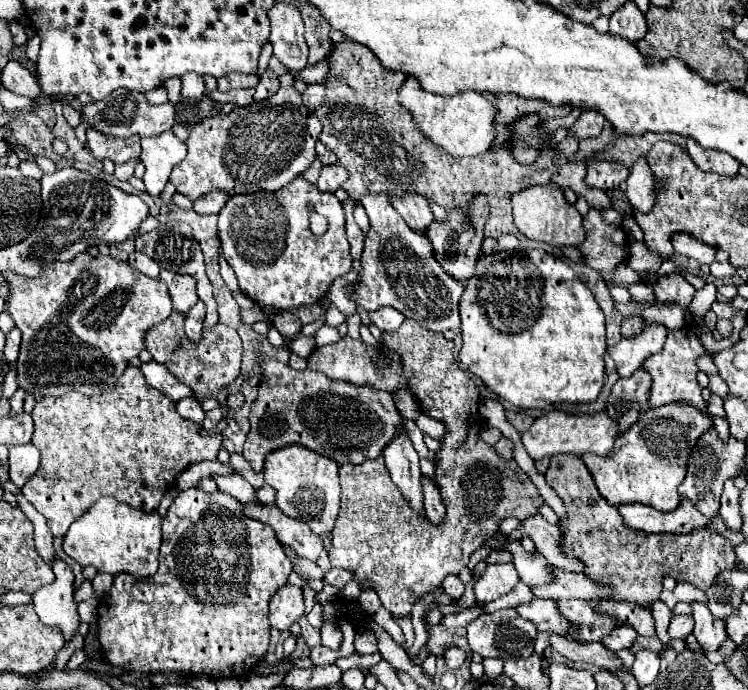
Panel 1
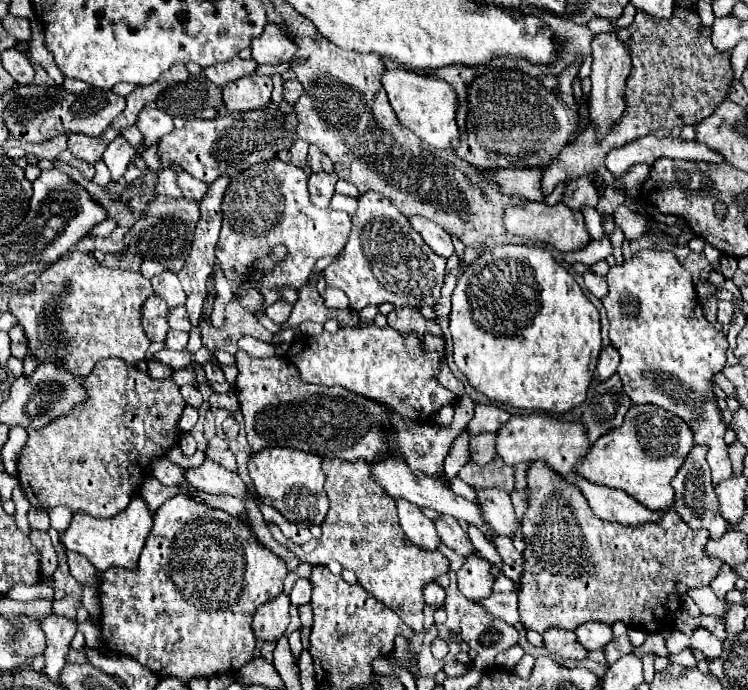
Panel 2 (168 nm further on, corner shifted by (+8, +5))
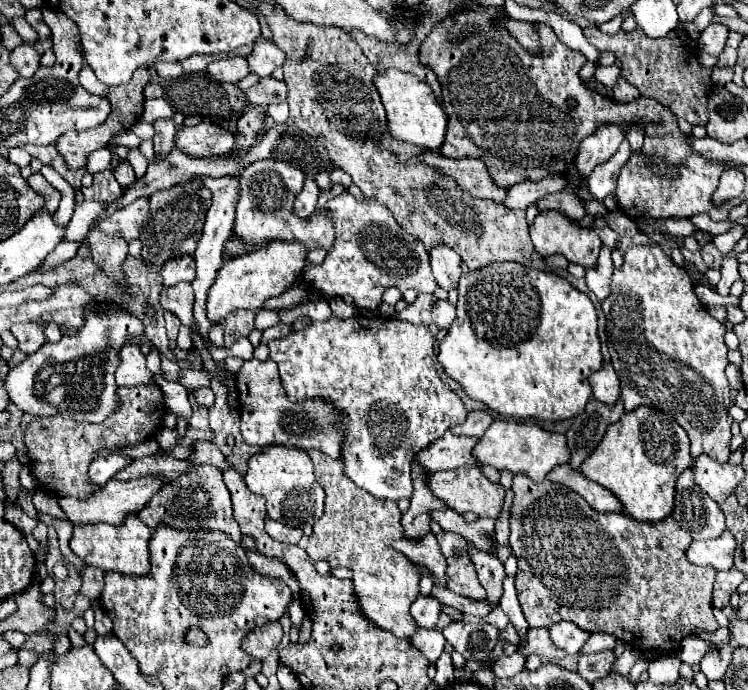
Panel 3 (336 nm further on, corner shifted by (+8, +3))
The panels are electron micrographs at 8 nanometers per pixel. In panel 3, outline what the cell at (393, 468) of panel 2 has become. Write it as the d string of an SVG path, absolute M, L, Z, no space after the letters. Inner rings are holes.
M358 313L350 319L330 317L326 321L312 321L302 331L288 333L282 339L268 341L270 359L276 361L280 371L282 387L290 401L306 401L310 397L324 397L334 403L344 415L344 441L342 441L342 461L344 475L348 475L356 485L384 499L412 497L412 477L410 463L412 457L428 443L436 441L446 433L450 425L458 425L466 417L466 409L460 397L448 387L446 381L438 377L434 367L434 339L436 325L412 325L408 321L366 317Z

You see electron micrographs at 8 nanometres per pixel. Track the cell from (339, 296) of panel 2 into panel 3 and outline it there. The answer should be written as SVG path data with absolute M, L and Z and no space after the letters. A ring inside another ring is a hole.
M264 309L264 311L258 311L254 323L256 323L256 329L258 329L258 331L264 331L266 327L278 325L278 323L280 323L278 311L276 311L276 309L272 309L272 311L266 311L266 309Z

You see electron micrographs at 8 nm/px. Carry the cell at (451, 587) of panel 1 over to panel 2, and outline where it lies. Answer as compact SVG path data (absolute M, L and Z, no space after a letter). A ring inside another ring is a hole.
M430 581L426 587L424 587L424 599L426 603L434 605L434 607L440 607L444 603L444 597L446 597L446 591L444 587L440 587L436 581Z

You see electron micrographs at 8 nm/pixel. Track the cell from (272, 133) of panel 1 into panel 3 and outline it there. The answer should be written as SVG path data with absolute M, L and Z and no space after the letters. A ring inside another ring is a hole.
M198 123L178 129L176 147L192 153L192 157L216 157L216 153L228 153L228 149L234 147L234 139L232 133L220 125Z

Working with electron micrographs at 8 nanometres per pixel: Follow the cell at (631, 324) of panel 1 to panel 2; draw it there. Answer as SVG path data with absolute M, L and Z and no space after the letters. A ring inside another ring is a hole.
M642 249L632 259L624 261L624 265L610 267L606 281L610 285L608 295L602 299L606 307L608 321L610 321L610 341L622 355L618 365L618 375L624 383L626 395L632 399L634 405L652 403L676 413L684 419L694 431L696 445L708 445L708 463L712 469L712 483L718 485L724 479L732 477L732 467L728 459L728 447L724 443L726 423L722 419L720 407L716 397L710 389L712 377L722 371L726 365L726 335L716 331L702 313L702 305L696 299L692 275L678 263L672 251L658 251L658 249Z

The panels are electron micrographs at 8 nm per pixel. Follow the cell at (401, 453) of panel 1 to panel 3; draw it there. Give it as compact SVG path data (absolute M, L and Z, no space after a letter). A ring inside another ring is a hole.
M428 533L428 537L424 537L424 541L420 541L420 545L412 545L412 541L398 539L392 543L392 549L398 549L400 553L404 553L412 563L426 567L430 571L430 575L438 581L438 585L446 589L446 561L444 561L440 547L436 545L436 537L432 533Z

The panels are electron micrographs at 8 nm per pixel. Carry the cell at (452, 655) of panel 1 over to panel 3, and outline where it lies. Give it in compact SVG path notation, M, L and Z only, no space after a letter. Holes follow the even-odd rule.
M418 629L412 637L410 637L410 643L430 661L434 663L442 651L444 651L444 635L436 629Z

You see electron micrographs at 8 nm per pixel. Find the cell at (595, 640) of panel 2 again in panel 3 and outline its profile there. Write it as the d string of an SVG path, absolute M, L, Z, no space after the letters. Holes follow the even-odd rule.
M560 621L552 627L548 627L550 631L550 639L554 641L554 645L558 649L564 649L566 653L580 653L582 645L588 641L588 633L582 631L580 627L568 623L568 621Z

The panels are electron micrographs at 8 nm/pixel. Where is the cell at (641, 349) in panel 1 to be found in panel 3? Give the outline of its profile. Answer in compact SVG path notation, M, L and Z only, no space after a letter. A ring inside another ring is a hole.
M606 363L600 371L596 371L590 377L590 385L592 385L596 401L602 401L608 407L618 403L618 399L620 399L620 381L618 381L618 375L616 375L616 371L610 363Z

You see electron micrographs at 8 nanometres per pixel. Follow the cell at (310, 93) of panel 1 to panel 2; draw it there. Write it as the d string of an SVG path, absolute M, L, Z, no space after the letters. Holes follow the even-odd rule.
M294 79L294 81L286 81L286 83L284 83L284 95L282 95L282 97L284 97L288 103L294 105L294 103L300 99L302 93L304 93L304 87L302 87L300 81Z

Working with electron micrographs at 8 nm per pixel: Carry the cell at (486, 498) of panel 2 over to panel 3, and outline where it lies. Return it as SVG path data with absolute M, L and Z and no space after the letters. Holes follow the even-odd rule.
M464 465L464 467L448 469L448 471L432 471L428 475L428 487L434 497L444 501L450 509L458 513L472 511L472 513L478 513L480 517L496 519L504 503L504 487L488 481L478 465Z

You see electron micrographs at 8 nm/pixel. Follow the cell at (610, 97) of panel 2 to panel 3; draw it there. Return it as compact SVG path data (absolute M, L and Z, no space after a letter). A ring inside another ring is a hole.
M600 125L594 135L586 137L580 143L578 157L576 157L576 169L580 177L588 177L596 169L596 165L606 163L624 141L624 131L618 125Z

